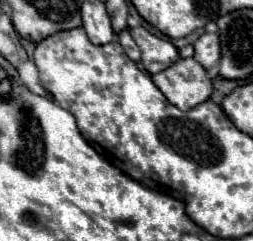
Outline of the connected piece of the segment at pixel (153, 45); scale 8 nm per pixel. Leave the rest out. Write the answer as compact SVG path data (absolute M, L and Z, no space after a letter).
M142 26L130 28L130 34L142 50L142 66L148 74L162 72L178 60L178 48L168 38L160 38Z

